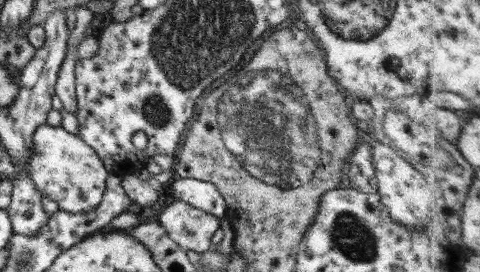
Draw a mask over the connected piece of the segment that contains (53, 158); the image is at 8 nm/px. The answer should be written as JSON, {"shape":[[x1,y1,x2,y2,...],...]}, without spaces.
{"shape":[[46,123,38,125,32,133,30,156,24,165,24,171,42,197,50,197,57,203,59,210,75,214,89,211,100,202,104,192,104,181,109,174,97,154,84,141,81,141,79,136,68,133,60,125,53,127]]}

